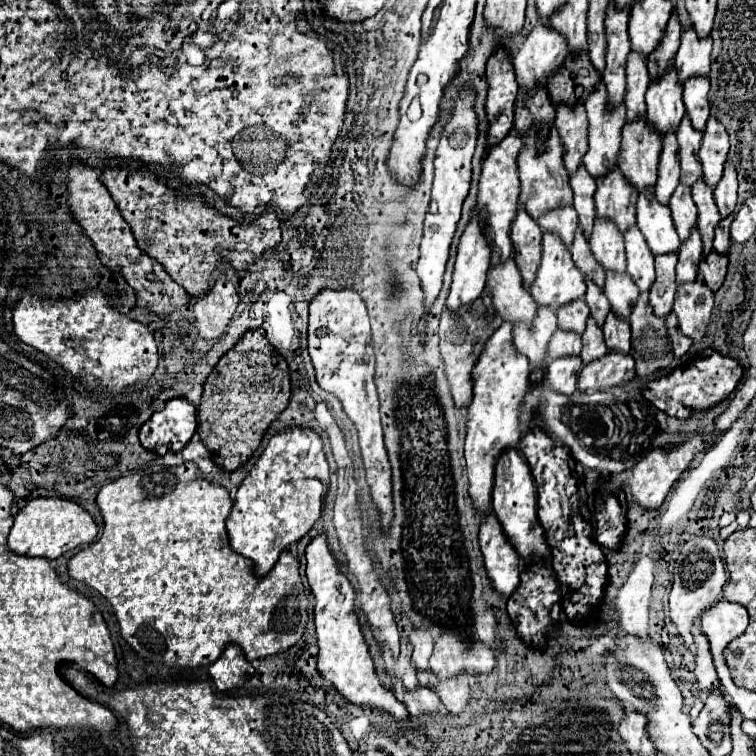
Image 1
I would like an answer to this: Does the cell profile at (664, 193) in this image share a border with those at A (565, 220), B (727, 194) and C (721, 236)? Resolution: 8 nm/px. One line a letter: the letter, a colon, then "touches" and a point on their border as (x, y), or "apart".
A: apart
B: apart
C: apart

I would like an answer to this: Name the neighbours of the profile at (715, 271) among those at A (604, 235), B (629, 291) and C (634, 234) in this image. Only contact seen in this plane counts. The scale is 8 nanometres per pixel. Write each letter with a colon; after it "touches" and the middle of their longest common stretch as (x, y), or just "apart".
A: apart
B: apart
C: apart

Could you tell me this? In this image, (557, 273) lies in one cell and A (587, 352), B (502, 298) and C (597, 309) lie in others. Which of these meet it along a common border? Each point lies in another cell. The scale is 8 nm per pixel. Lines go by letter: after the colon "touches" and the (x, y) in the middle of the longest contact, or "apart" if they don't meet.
A: apart
B: touches (532, 297)
C: touches (586, 287)

